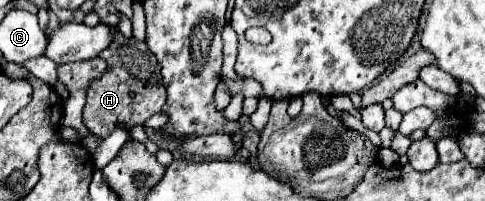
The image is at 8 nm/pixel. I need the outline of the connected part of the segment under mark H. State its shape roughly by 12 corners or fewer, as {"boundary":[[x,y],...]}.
{"boundary":[[118,33],[84,125],[104,139],[162,111],[158,61]]}

